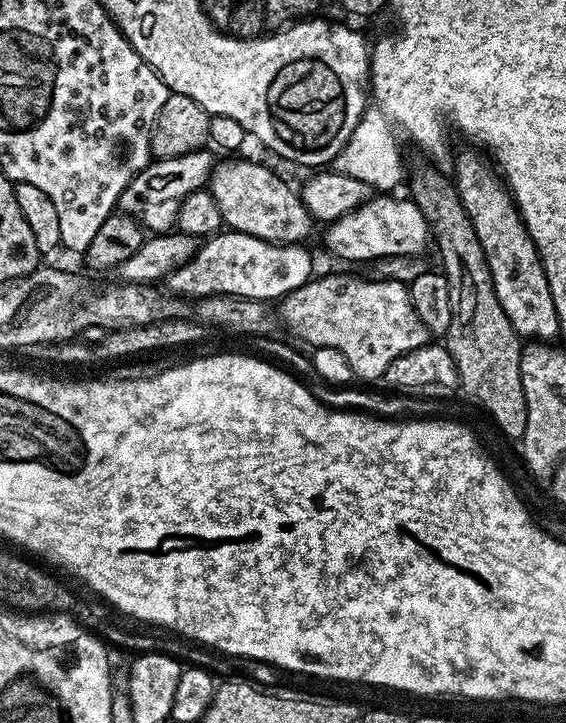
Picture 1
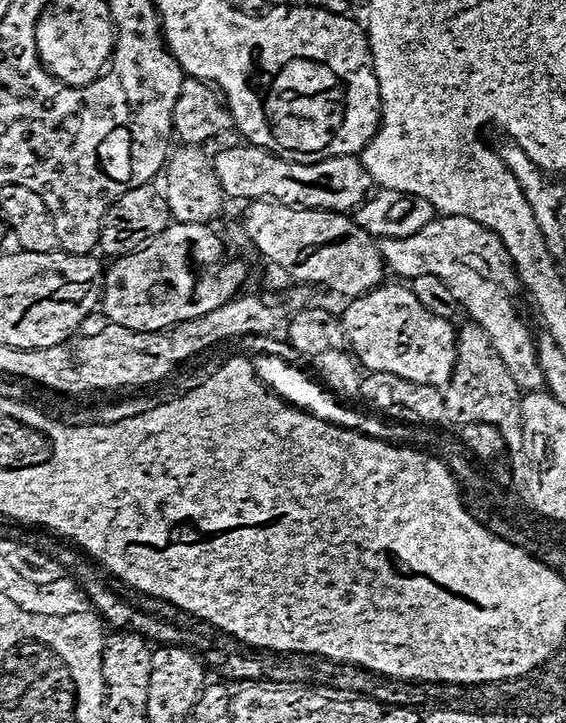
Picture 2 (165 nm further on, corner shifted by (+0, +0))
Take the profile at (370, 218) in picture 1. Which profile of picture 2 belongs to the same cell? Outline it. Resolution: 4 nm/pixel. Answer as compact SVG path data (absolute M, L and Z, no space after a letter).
M441 215L418 234L410 234L404 240L381 239L379 245L380 256L391 271L393 268L407 274L435 272L438 278L442 278L459 301L468 304L467 319L482 326L492 337L494 350L500 352L502 362L506 362L510 374L516 376L516 383L523 391L541 391L540 367L532 333L524 328L523 320L516 313L516 267L510 263L506 246L497 232L476 224L469 216Z

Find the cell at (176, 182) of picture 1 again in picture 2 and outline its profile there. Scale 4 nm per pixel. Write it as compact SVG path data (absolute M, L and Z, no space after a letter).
M241 142L232 150L212 156L225 197L243 202L277 200L291 208L317 208L323 212L351 213L367 200L374 188L372 176L356 156L331 156L318 162L303 164L301 160L285 160L256 144Z

